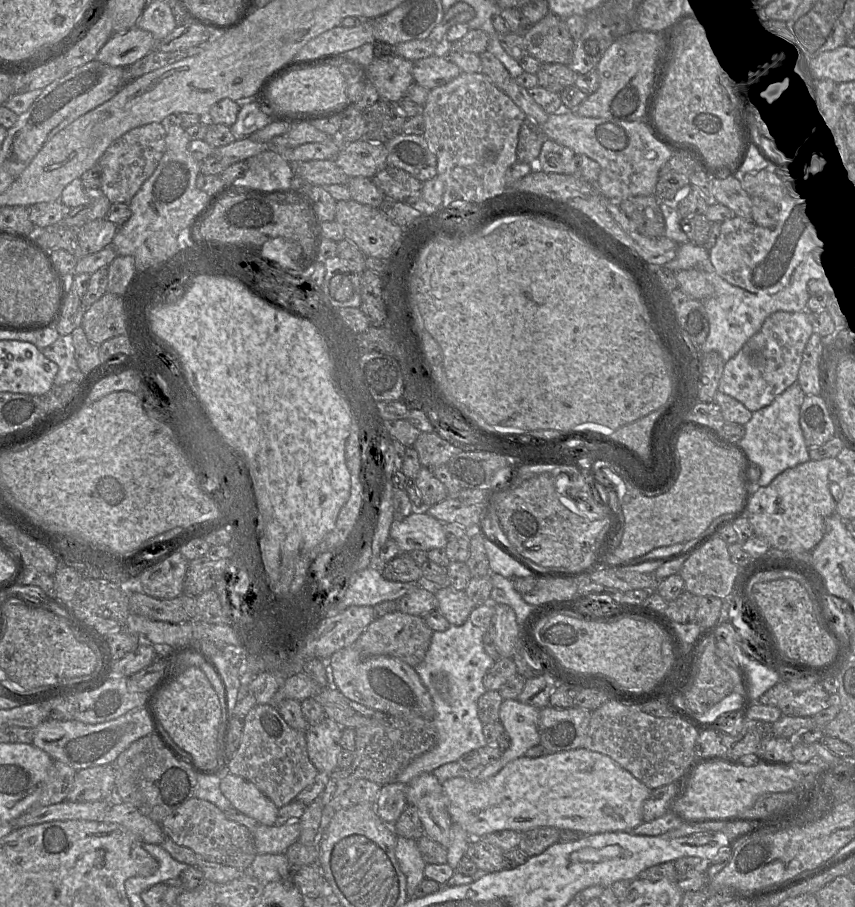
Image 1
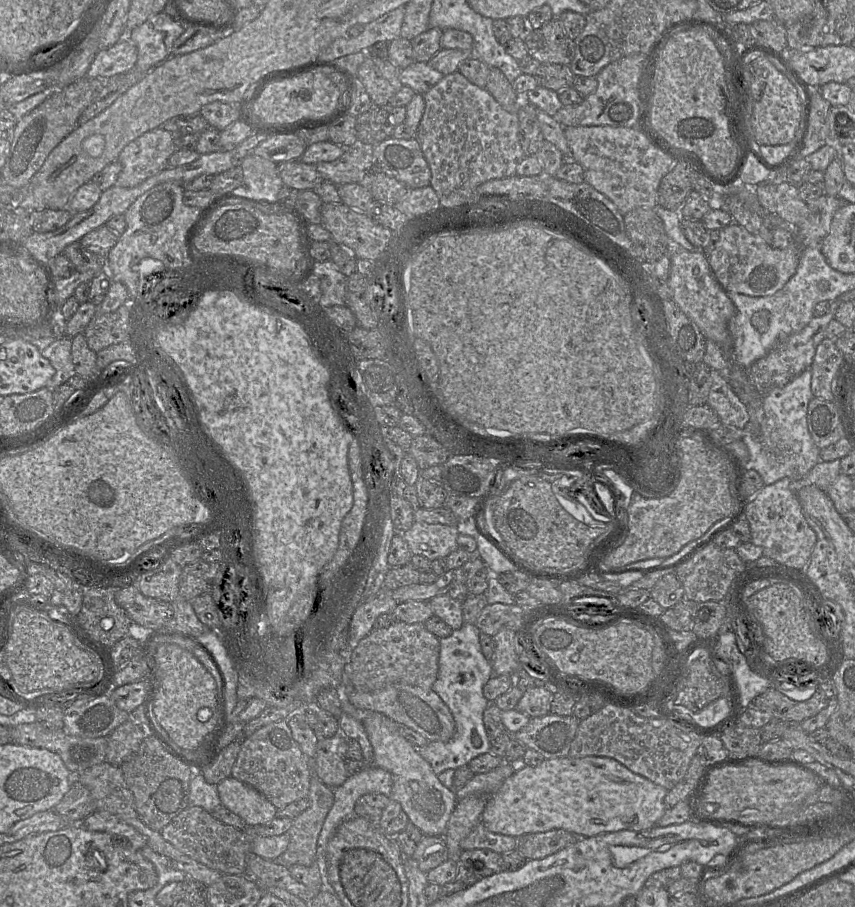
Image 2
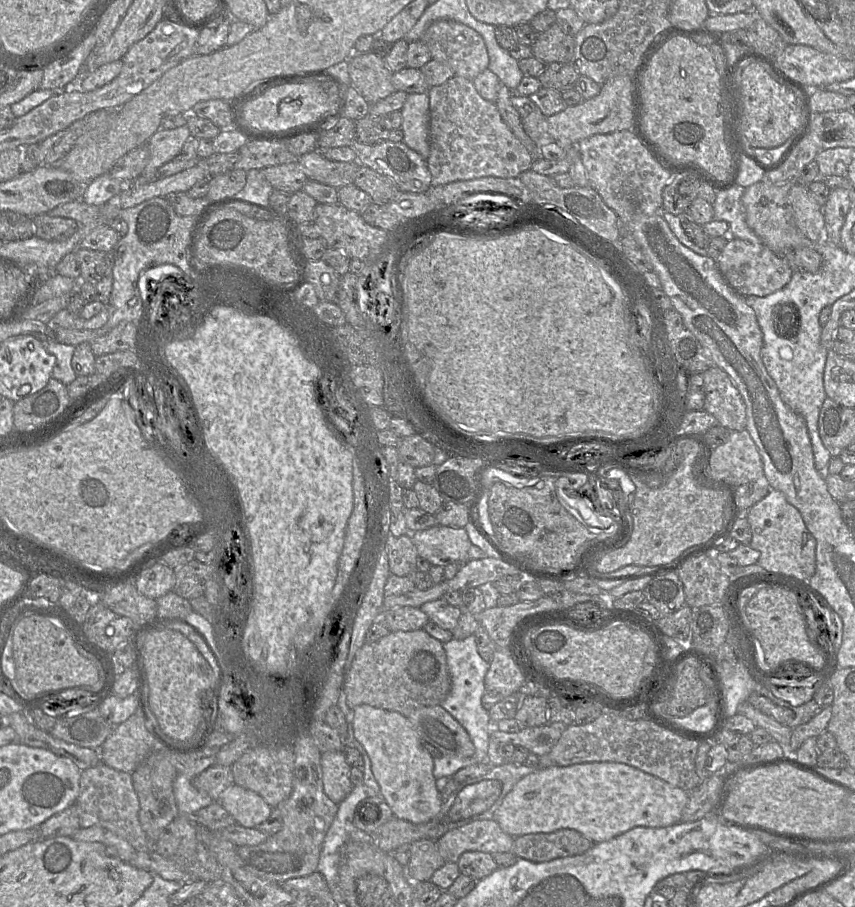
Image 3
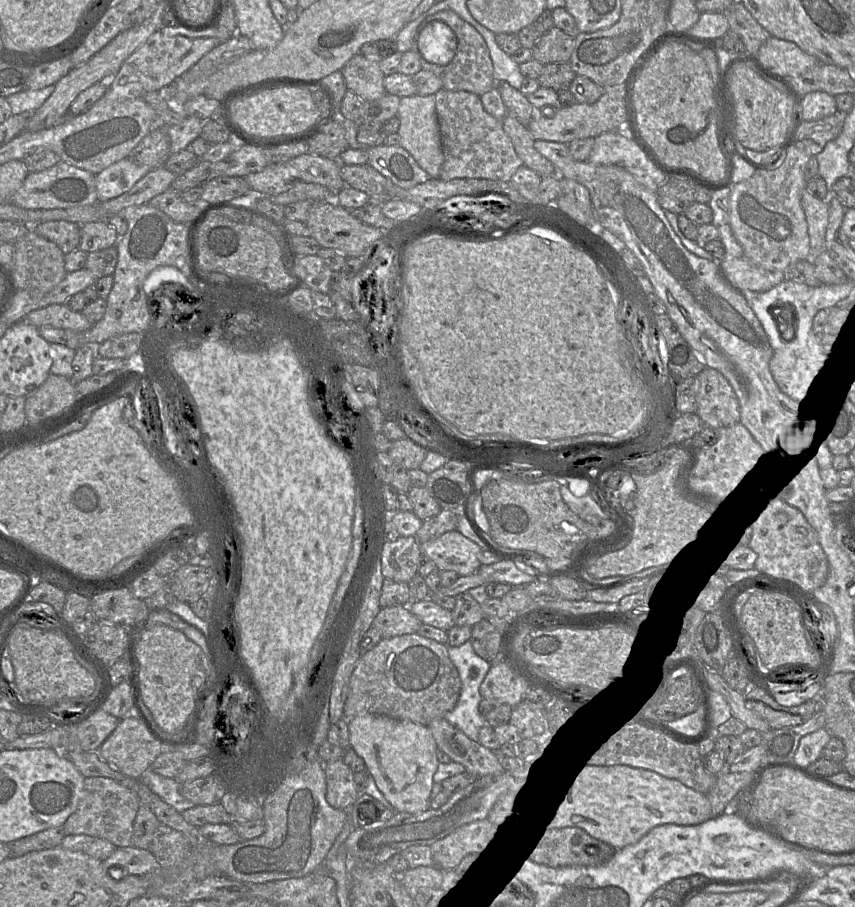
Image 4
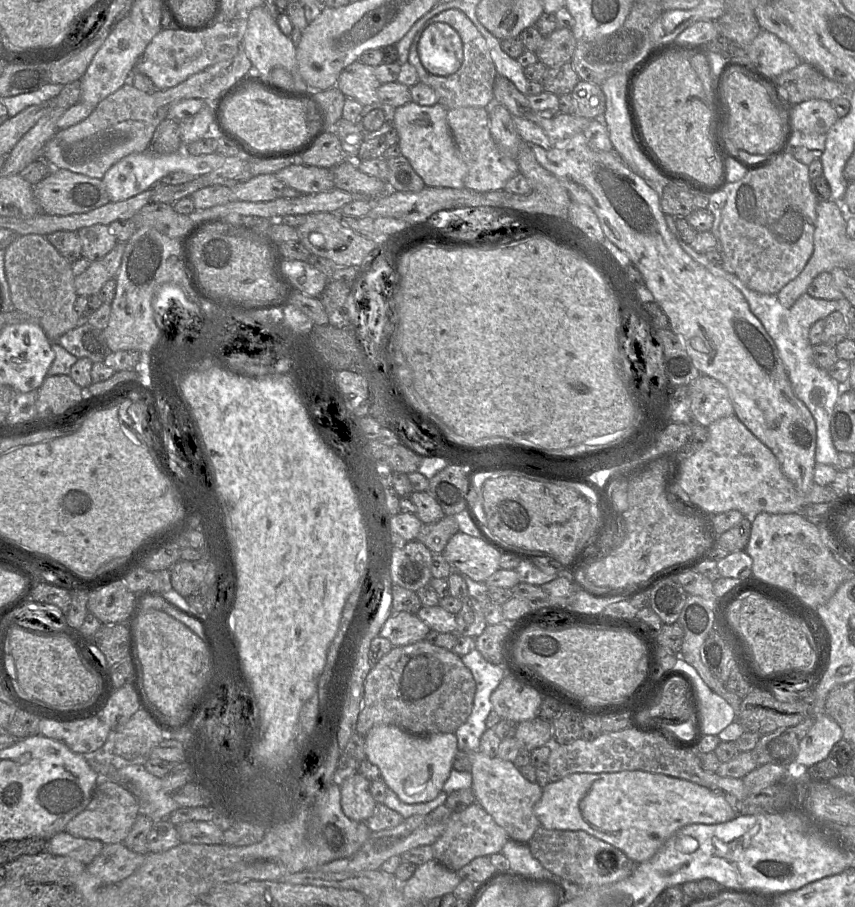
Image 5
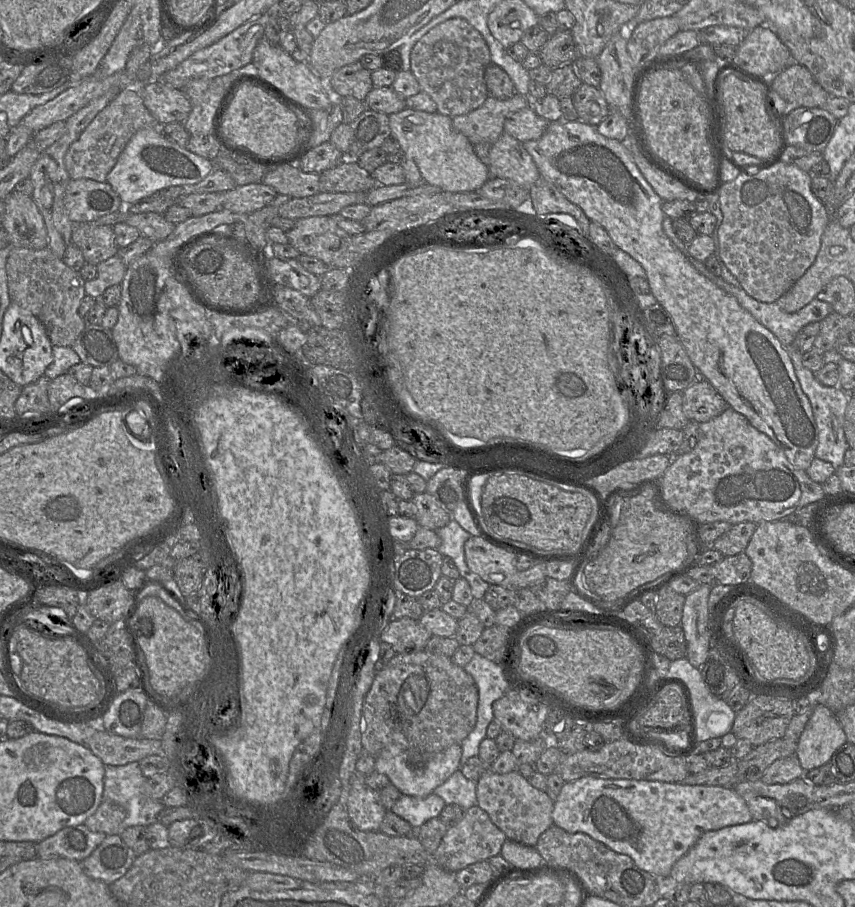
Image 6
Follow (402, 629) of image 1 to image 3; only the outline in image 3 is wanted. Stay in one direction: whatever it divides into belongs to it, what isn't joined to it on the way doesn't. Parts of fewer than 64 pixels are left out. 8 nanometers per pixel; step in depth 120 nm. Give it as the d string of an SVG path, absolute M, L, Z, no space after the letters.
M423 628L392 631L375 642L365 642L344 675L342 690L352 709L367 704L409 717L415 710L440 705L451 690L443 643Z

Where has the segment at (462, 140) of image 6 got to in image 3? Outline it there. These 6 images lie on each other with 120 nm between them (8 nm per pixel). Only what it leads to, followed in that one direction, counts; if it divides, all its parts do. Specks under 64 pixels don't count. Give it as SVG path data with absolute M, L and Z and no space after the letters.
M411 93L401 109L403 142L427 161L430 154L428 93Z

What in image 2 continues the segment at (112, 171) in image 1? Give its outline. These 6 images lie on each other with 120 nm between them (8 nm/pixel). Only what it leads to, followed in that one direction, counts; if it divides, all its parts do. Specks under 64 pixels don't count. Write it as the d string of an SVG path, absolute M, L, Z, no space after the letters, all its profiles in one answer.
M162 128L150 130L124 147L118 157L122 170L115 182L115 186L132 188L140 185L146 179L158 174L167 168L170 156L178 149L178 144L173 134Z

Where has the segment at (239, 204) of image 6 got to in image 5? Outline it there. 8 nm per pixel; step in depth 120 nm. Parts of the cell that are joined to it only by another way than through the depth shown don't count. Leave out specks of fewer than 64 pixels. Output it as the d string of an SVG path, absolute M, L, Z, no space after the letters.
M275 174L253 176L246 182L232 186L233 201L266 202L282 197L285 185Z

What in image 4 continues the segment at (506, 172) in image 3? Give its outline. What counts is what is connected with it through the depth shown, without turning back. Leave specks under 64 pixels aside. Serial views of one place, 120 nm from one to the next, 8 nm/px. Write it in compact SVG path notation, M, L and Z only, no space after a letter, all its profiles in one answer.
M444 88L434 96L445 155L439 179L449 181L476 178L510 182L512 175L524 164L504 132L502 121L484 110L480 96L467 91L449 91Z

